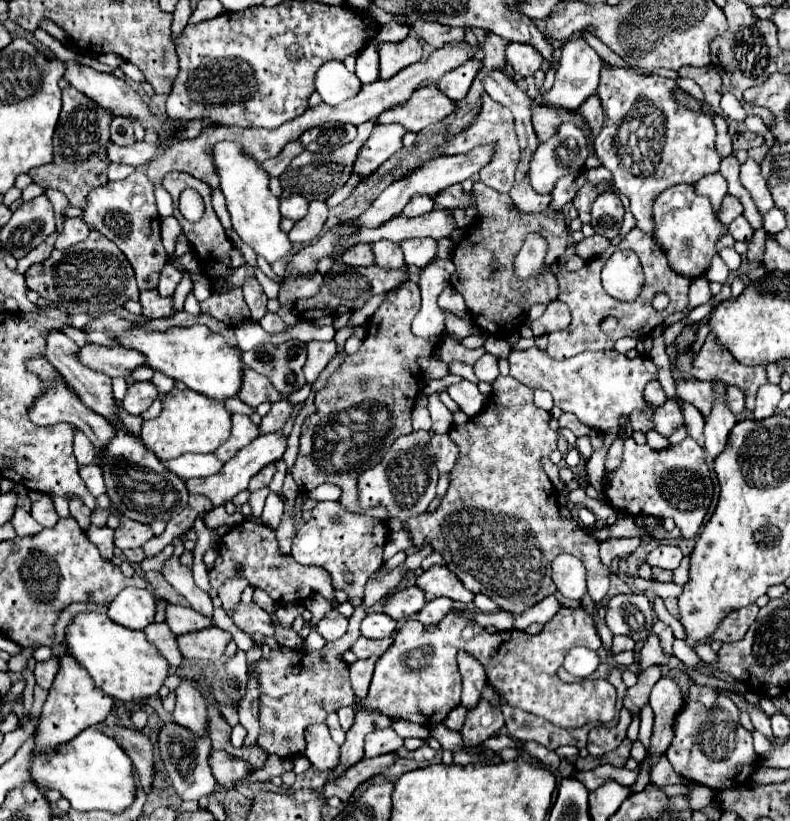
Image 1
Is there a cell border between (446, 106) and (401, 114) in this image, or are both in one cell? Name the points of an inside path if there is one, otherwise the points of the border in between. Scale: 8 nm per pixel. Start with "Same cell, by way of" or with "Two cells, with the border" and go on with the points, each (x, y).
Same cell, by way of (424, 103)

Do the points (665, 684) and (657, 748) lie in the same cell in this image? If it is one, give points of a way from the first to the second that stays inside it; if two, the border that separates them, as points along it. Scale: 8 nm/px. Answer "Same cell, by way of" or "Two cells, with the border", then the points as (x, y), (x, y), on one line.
Same cell, by way of (666, 717)

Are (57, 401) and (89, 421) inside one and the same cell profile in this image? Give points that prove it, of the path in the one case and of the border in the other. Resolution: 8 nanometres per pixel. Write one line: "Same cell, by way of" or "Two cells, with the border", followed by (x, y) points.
Same cell, by way of (75, 412)

